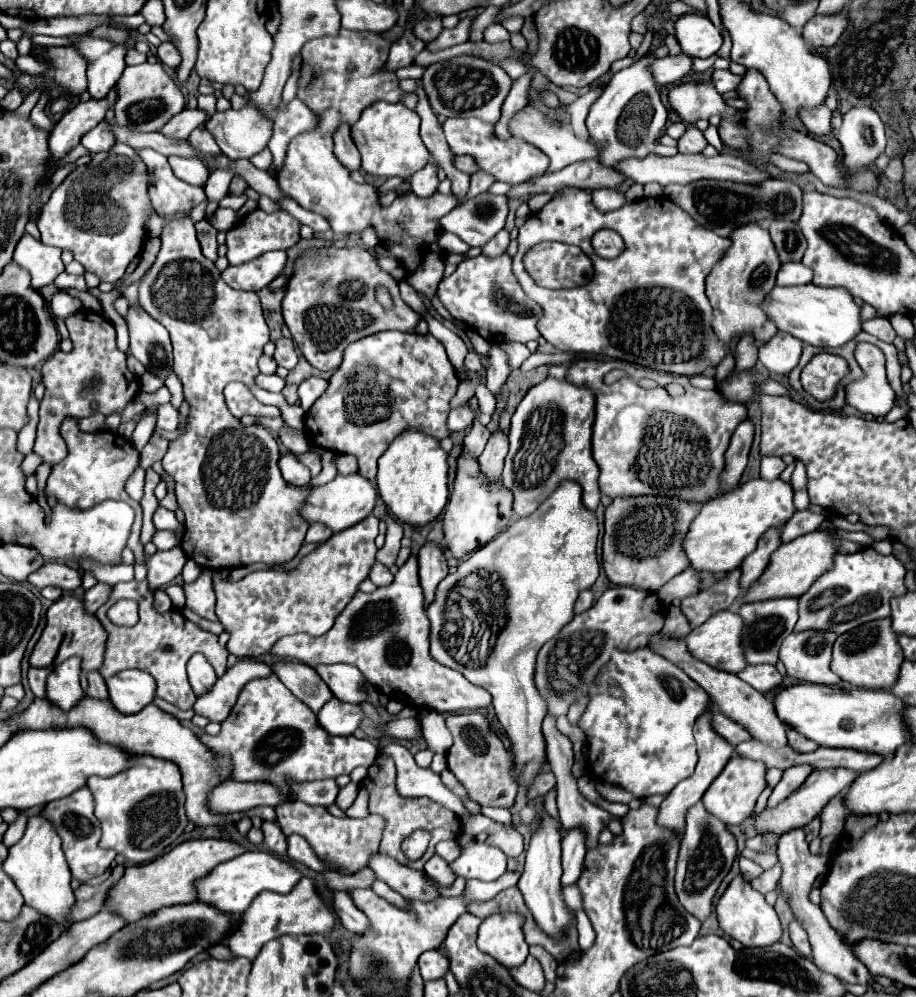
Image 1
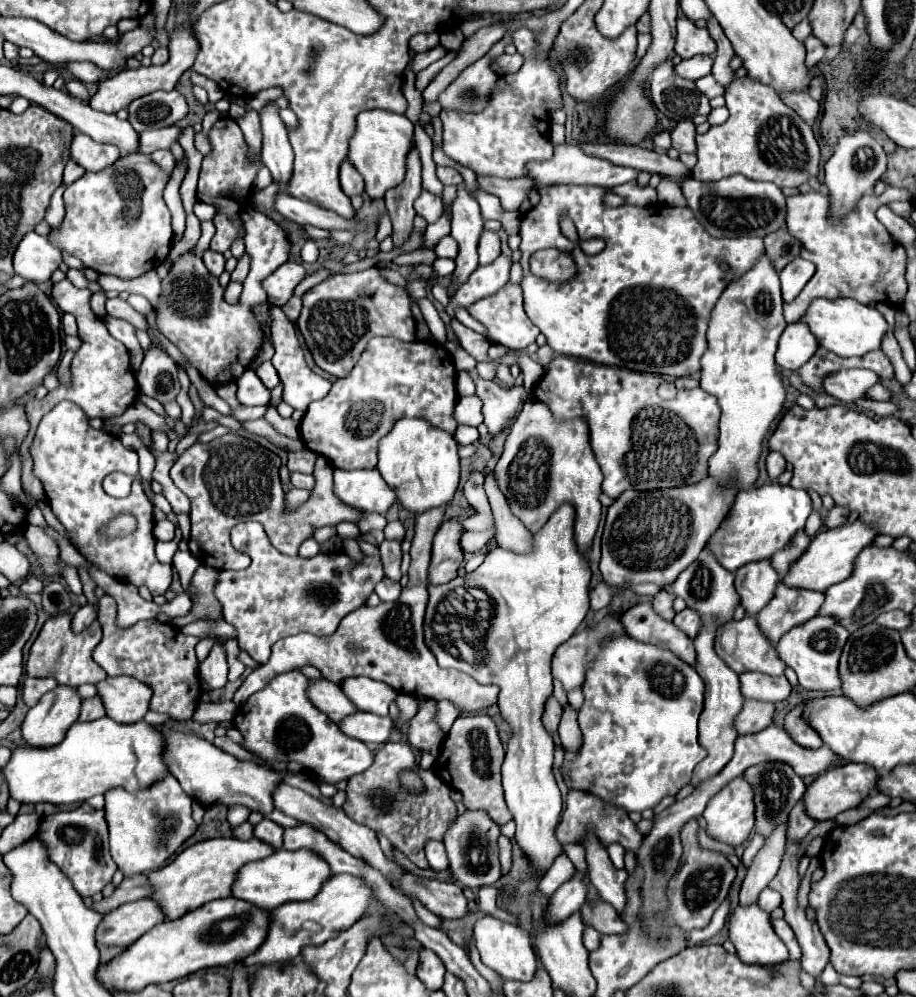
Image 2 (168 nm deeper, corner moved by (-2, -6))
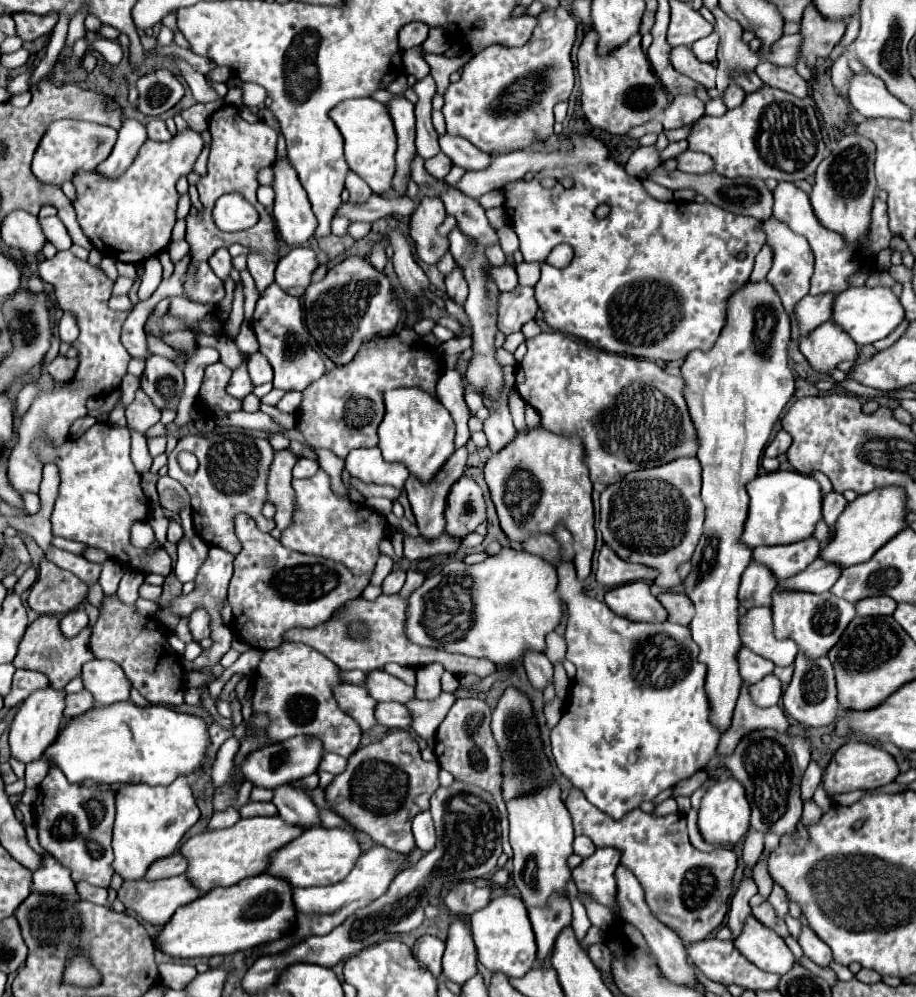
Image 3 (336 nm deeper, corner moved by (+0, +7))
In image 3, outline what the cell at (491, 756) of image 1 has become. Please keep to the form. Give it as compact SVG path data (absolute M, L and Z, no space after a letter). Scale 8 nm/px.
M478 697L456 699L454 705L450 707L446 719L440 723L440 727L436 731L434 753L438 757L440 767L450 771L454 775L454 779L460 779L464 783L476 785L476 787L492 793L500 813L506 815L506 805L500 797L502 757L500 757L498 745L490 731L490 717L492 717L492 709L482 699L478 699Z

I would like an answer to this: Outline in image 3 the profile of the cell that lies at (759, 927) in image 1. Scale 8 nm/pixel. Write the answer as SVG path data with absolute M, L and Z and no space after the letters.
M752 915L746 919L744 931L734 941L734 945L750 963L768 973L784 975L794 965L794 955L786 947L784 939L772 929L766 929Z

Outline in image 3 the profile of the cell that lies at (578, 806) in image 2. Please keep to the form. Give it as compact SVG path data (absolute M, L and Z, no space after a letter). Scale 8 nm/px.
M572 789L566 799L566 807L572 815L576 835L590 837L596 847L614 847L622 853L622 865L628 867L642 883L646 903L654 917L674 929L686 947L706 939L722 923L728 911L728 897L732 893L736 855L730 849L714 849L710 853L694 849L688 841L684 813L660 817L634 809L624 819L616 821L596 809L578 789Z

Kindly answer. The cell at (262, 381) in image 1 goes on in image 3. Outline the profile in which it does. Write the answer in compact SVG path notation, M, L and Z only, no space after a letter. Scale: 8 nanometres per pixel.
M244 363L242 367L238 367L238 369L232 373L232 379L230 379L226 391L228 391L232 397L236 397L236 399L244 399L248 393L252 393L252 389L254 389L254 385L252 385L252 381L250 381L250 377L248 377L248 369L246 369L246 363Z

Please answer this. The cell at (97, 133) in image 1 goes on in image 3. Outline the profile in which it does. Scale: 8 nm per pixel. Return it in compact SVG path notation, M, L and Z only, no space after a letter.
M70 119L54 121L54 125L50 125L50 129L44 133L34 153L32 173L42 183L60 187L64 181L72 181L72 177L78 171L94 171L110 155L116 143L116 135L118 135L116 129L94 121L70 121Z

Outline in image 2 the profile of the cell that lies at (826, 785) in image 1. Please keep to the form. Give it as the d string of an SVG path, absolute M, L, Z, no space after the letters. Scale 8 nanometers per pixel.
M846 764L846 766L840 766L836 770L828 770L824 774L820 774L804 792L804 808L808 810L808 816L812 820L832 820L836 818L836 814L844 812L844 810L850 810L850 808L856 808L874 788L878 780L878 772L872 768L872 766L864 766L864 764Z

